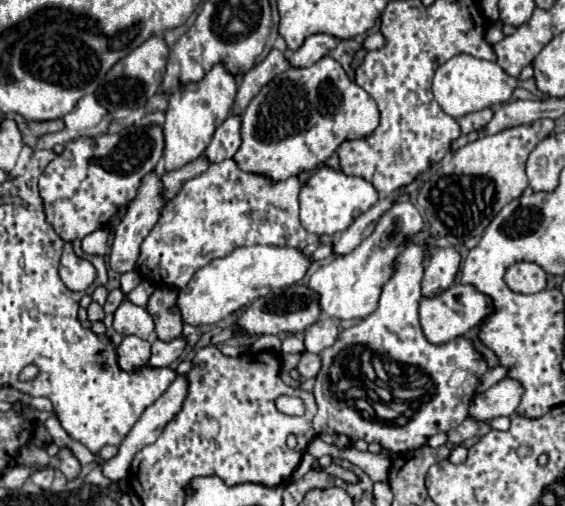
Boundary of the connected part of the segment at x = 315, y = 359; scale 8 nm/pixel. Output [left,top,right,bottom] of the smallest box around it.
[296,353,320,379]

